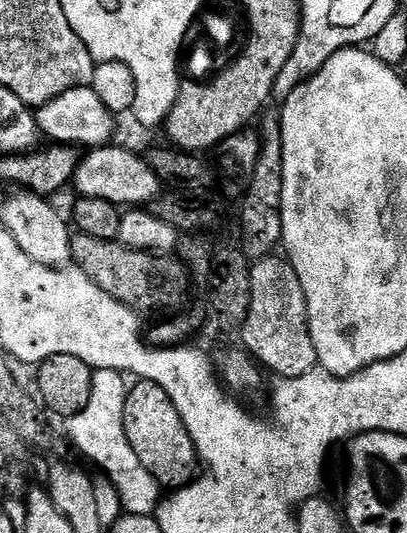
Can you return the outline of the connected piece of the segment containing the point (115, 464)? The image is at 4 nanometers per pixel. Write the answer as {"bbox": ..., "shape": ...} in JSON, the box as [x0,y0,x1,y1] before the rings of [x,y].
{"bbox":[66,371,161,515],"shape":[[[95,371],[93,397],[89,397],[89,405],[81,413],[66,420],[66,434],[74,446],[76,443],[97,466],[107,470],[108,477],[112,479],[108,480],[117,488],[123,506],[130,514],[150,515],[161,502],[161,487],[144,470],[127,440],[123,424],[123,406],[128,390],[128,380],[120,372]]]}

